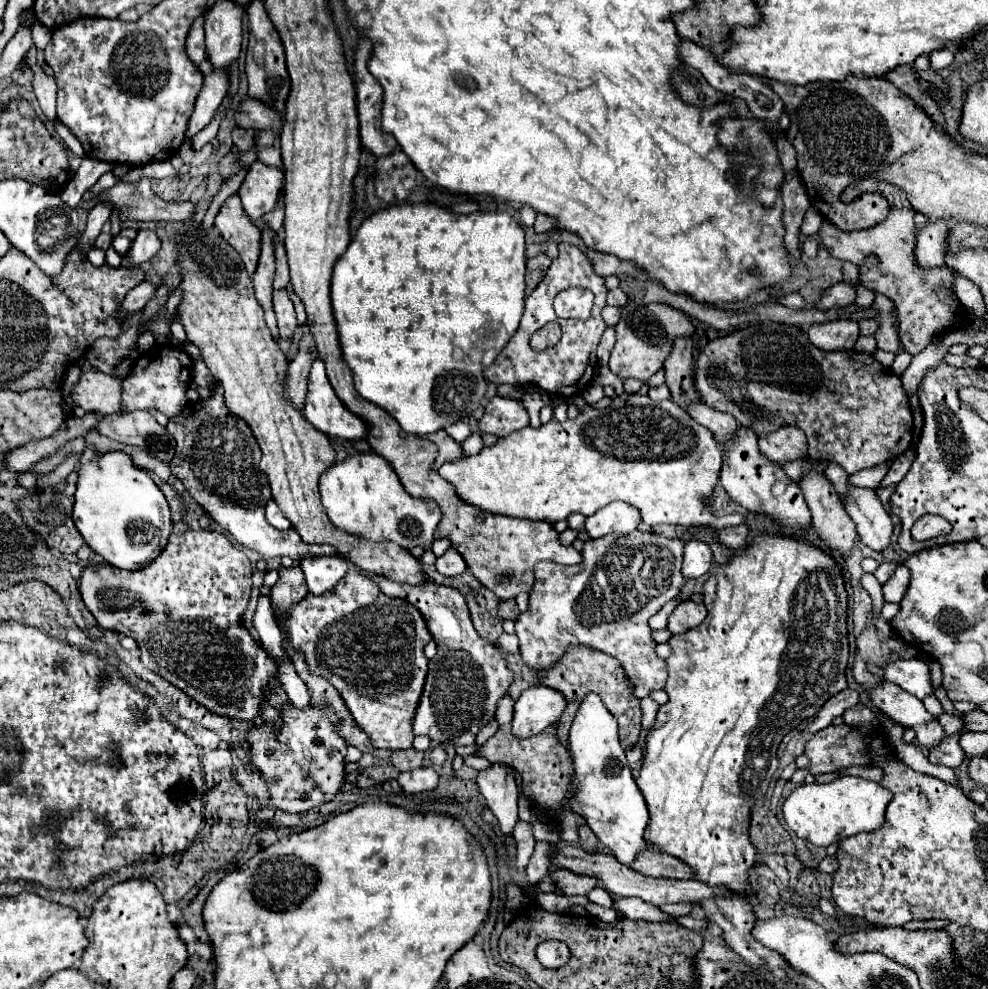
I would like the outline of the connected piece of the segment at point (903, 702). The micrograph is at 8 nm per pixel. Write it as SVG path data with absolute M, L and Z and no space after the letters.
M884 682L880 688L874 688L870 692L872 704L888 718L892 718L896 724L914 730L920 724L928 724L934 720L930 712L926 712L922 700L916 700L916 696L900 690L898 686Z

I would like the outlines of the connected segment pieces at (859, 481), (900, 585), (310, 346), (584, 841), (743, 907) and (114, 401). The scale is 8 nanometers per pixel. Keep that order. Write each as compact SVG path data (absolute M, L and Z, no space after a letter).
M878 464L874 468L868 470L860 470L852 476L848 476L848 482L852 486L862 486L862 488L876 488L880 484L880 480L886 476L888 472L888 464Z
M898 564L892 578L882 586L884 600L886 602L900 602L906 588L908 588L908 584L910 584L910 572L908 572L908 568L904 564Z
M308 320L302 324L302 340L298 346L296 356L290 362L288 368L288 380L286 380L286 398L296 406L304 408L304 398L306 398L306 384L308 384L308 372L312 368L312 360L318 360L316 344L312 340L312 332L308 328Z
M582 826L582 828L580 828L580 844L582 844L582 848L588 850L588 852L592 852L592 850L596 848L596 836L590 832L588 826Z
M732 898L732 900L702 900L700 906L706 912L706 918L722 928L722 936L728 942L730 950L740 954L748 964L760 966L760 960L766 960L768 970L786 968L786 962L776 952L758 944L752 938L750 930L756 922L752 906L748 906L746 898Z
M98 370L84 372L80 382L72 390L72 400L76 406L82 406L86 412L96 412L100 416L124 412L120 396L122 396L120 380Z

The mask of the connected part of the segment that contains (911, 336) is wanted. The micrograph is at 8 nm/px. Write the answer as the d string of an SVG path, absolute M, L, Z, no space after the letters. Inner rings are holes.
M862 180L856 184L850 184L844 192L842 192L842 200L852 202L858 194L864 192L878 192L882 194L892 210L890 216L880 222L876 228L870 230L854 230L854 232L842 232L836 226L832 226L830 222L824 222L820 228L820 238L822 244L826 246L826 250L834 256L840 258L844 262L852 262L860 268L860 284L868 290L872 290L874 294L884 294L888 296L898 312L898 334L900 334L900 342L904 346L906 352L910 354L918 354L922 352L934 336L942 336L946 330L953 330L960 327L959 315L954 308L940 300L940 296L936 294L938 288L946 288L950 294L954 292L954 276L952 270L946 266L940 268L920 268L920 264L916 264L914 258L914 248L916 248L916 226L914 226L914 216L916 210L908 204L904 192L900 192L900 188L896 188L894 184L888 182L880 182L880 180ZM874 256L878 260L878 264L874 266L864 266L866 258Z

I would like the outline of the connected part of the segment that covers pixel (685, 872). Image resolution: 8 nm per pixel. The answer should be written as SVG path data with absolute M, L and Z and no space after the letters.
M656 850L640 852L640 856L632 864L632 870L638 870L646 876L656 876L656 878L680 878L680 880L694 878L692 868L688 868L688 864L684 864L682 860L676 860L676 856L668 856Z

